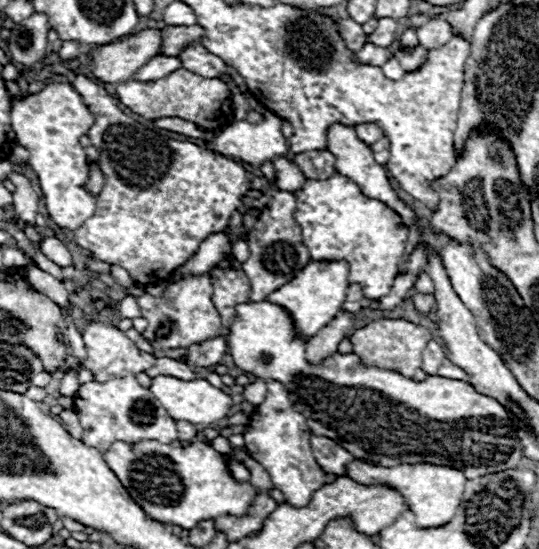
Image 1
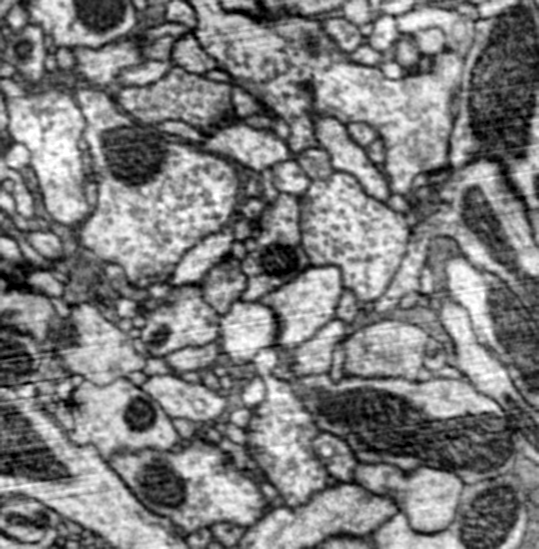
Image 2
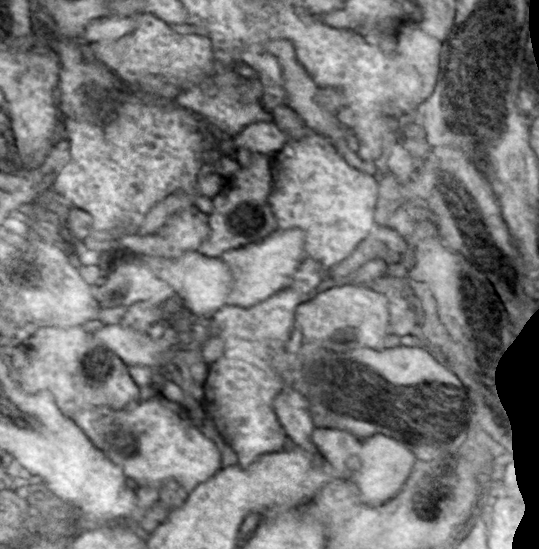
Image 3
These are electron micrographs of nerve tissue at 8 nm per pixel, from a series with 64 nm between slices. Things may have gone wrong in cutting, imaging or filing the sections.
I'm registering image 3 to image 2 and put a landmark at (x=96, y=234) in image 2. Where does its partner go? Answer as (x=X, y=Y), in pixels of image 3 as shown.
(x=66, y=180)

